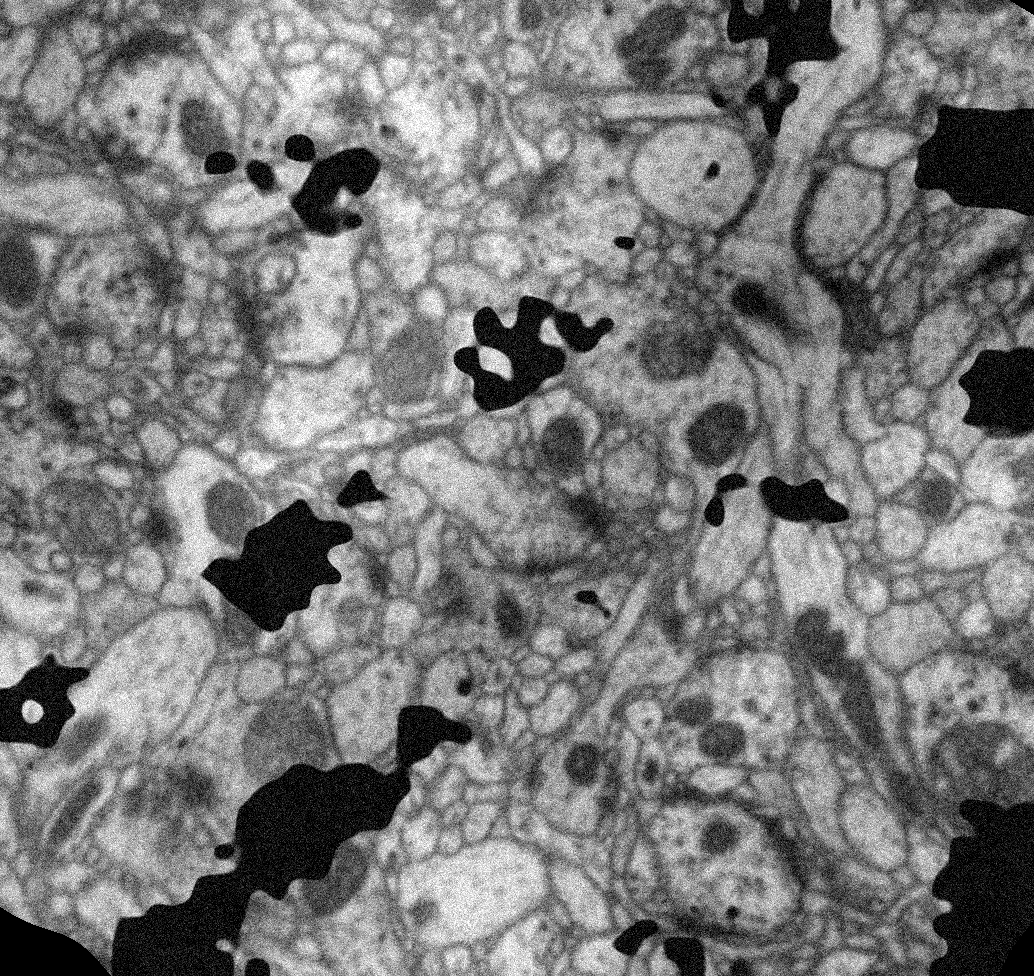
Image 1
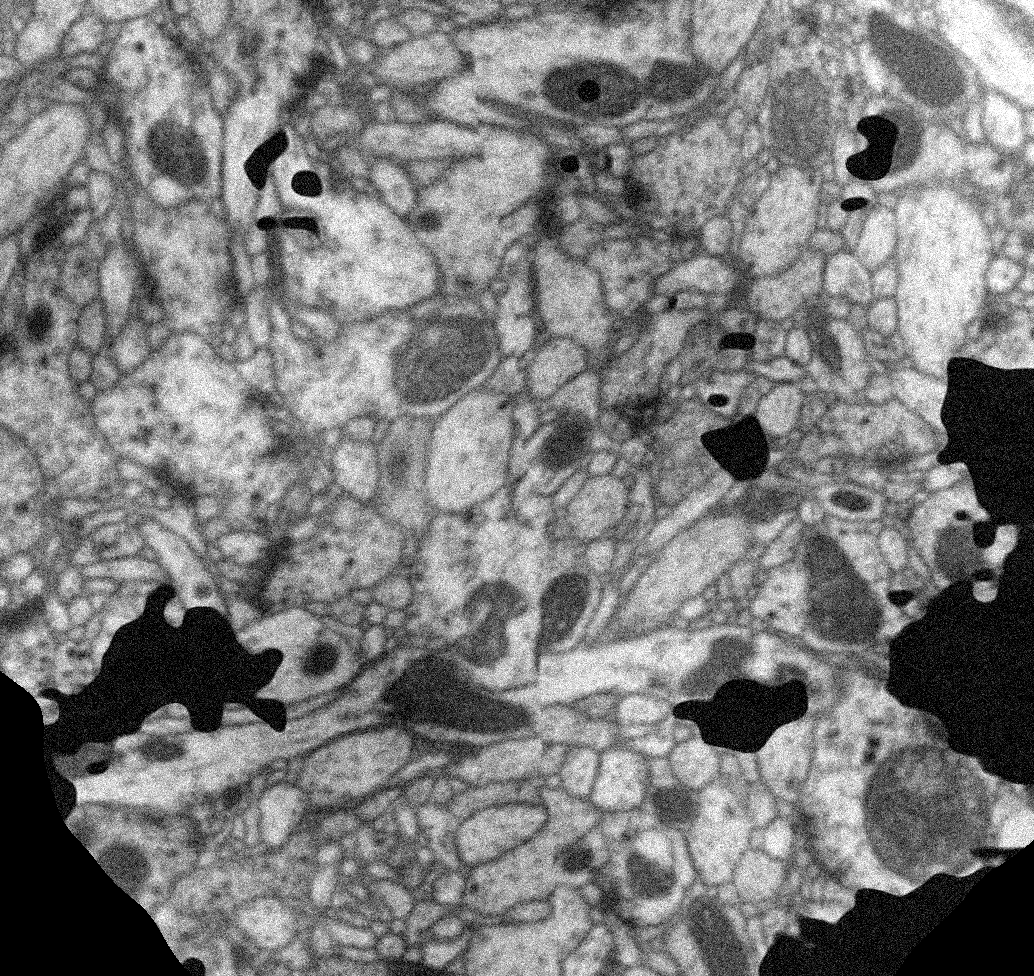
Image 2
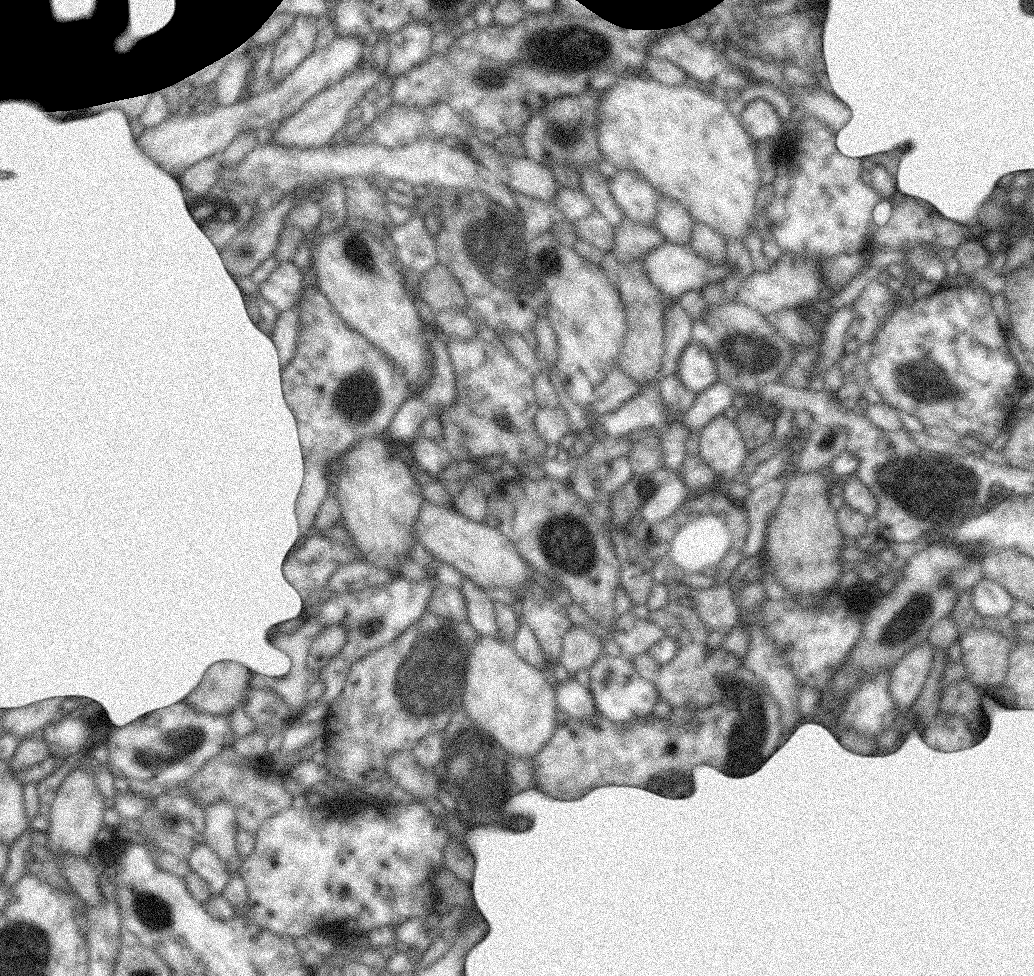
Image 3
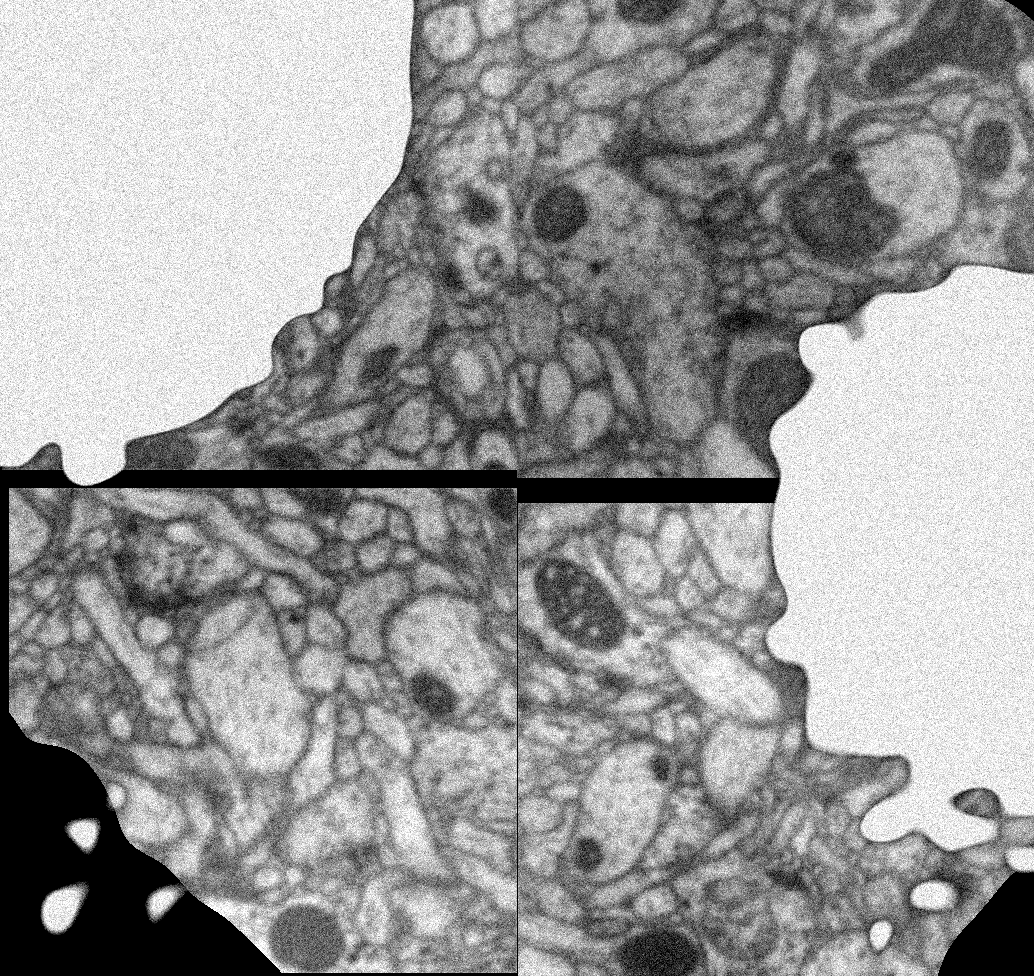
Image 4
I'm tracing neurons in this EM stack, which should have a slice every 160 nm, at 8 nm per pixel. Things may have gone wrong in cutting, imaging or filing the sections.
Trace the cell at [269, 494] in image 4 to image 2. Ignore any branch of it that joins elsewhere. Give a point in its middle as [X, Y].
[840, 362]

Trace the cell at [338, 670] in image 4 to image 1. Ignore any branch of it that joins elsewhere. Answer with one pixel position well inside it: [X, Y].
[419, 833]

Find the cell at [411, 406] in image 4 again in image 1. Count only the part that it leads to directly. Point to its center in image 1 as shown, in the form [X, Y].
[562, 700]

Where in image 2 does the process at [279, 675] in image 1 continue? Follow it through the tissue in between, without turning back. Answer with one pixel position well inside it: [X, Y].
[751, 90]

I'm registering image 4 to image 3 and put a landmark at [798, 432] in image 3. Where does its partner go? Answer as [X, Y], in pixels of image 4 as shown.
[342, 387]

